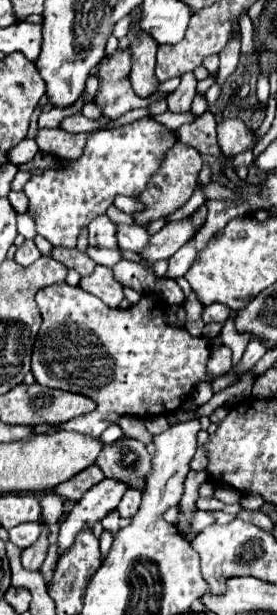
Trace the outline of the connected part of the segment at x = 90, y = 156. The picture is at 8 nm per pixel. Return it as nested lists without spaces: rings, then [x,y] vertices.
[[[143,117],[119,129],[97,131],[89,135],[83,155],[77,161],[65,161],[65,169],[45,169],[43,175],[33,175],[25,185],[29,211],[35,215],[37,233],[53,245],[75,247],[81,227],[103,215],[113,205],[117,195],[139,195],[149,177],[159,169],[165,149],[175,143],[175,135],[153,117]]]

